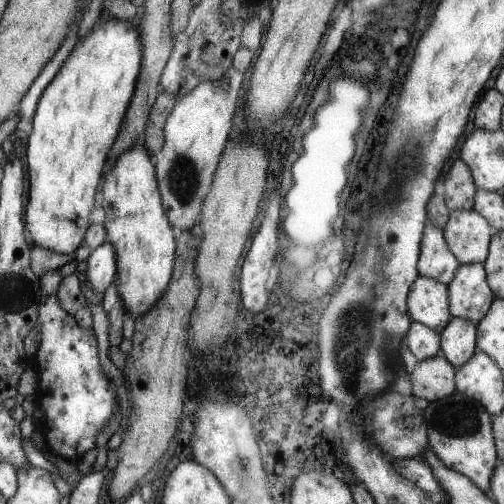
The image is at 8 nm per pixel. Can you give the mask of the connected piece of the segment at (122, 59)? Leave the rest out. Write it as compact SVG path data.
M115 17L104 22L94 26L82 44L76 42L72 54L42 92L26 148L31 190L28 234L32 234L33 246L66 256L84 240L104 162L119 136L142 72L144 46L139 28Z

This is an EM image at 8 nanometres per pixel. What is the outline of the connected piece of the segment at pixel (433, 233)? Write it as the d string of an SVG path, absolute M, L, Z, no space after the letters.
M430 222L427 224L428 230L423 232L423 246L419 252L419 271L422 276L436 279L438 282L447 285L450 281L454 280L455 274L458 272L458 268L461 265L459 259L451 251L451 247L448 246L446 236L443 229L432 226Z

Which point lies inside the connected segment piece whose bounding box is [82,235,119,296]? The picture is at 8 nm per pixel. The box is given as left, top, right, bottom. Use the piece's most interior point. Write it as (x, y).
(103, 267)

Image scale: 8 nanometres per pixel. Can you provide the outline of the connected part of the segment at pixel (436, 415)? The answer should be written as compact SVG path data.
M456 391L456 394L429 402L425 410L430 448L452 470L466 474L472 482L476 482L476 486L490 493L491 478L498 468L499 453L495 442L494 422L487 409L478 400Z

